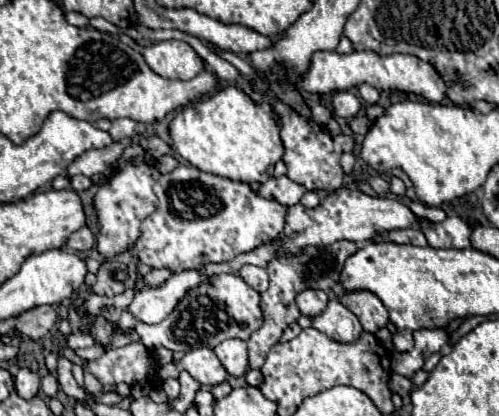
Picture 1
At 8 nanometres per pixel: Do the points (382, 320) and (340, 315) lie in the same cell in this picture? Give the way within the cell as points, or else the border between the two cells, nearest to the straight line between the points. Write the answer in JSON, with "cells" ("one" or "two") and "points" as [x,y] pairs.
{"cells":"two","points":[[335,295],[340,304],[346,306],[346,308],[348,308],[350,312],[353,312],[358,317],[359,323],[361,323],[362,325],[363,331]]}

